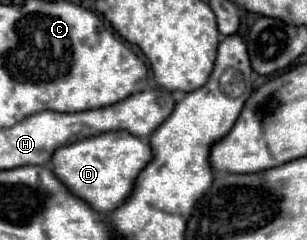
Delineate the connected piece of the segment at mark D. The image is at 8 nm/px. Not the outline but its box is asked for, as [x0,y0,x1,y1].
[51,131,151,213]

